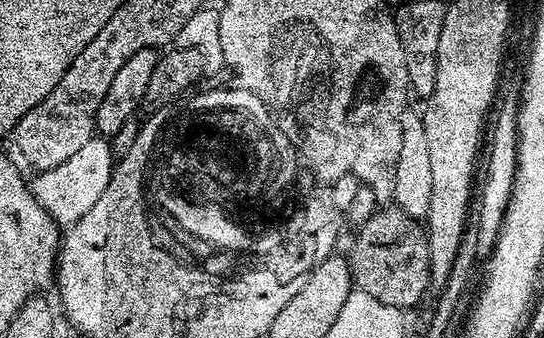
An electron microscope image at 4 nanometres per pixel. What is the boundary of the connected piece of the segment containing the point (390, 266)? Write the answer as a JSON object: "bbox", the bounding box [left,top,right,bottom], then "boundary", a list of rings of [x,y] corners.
{"bbox":[348,205,431,309],"boundary":[[[396,205],[386,206],[390,207],[376,212],[359,229],[354,248],[348,251],[350,275],[355,288],[376,297],[376,301],[409,309],[425,297],[426,291],[431,290],[426,229],[419,220],[405,218]]]}

